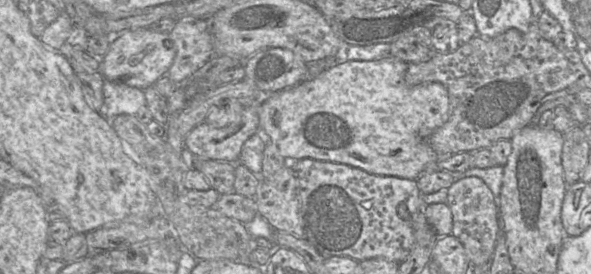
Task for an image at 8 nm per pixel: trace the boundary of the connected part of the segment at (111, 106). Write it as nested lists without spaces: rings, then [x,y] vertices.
[[[104,81],[103,84],[103,106],[101,113],[105,118],[113,118],[118,115],[136,115],[142,108],[146,107],[146,100],[143,90],[125,84]]]

